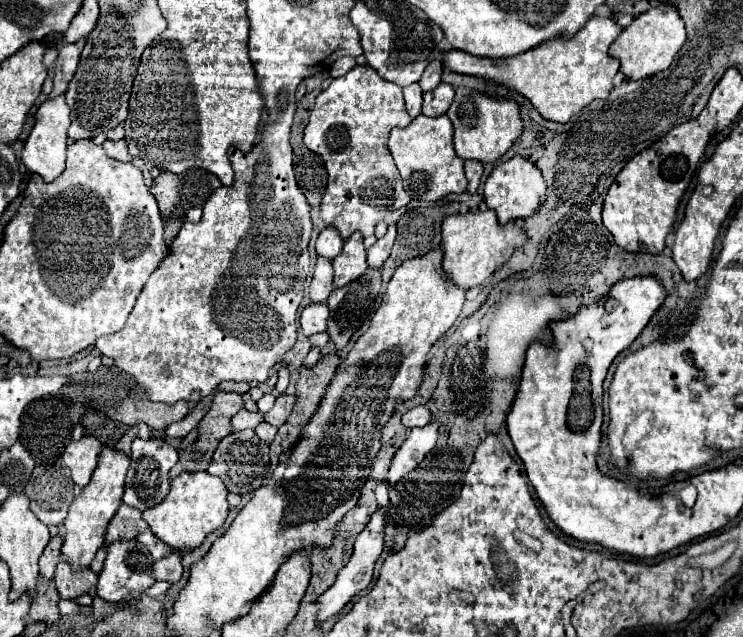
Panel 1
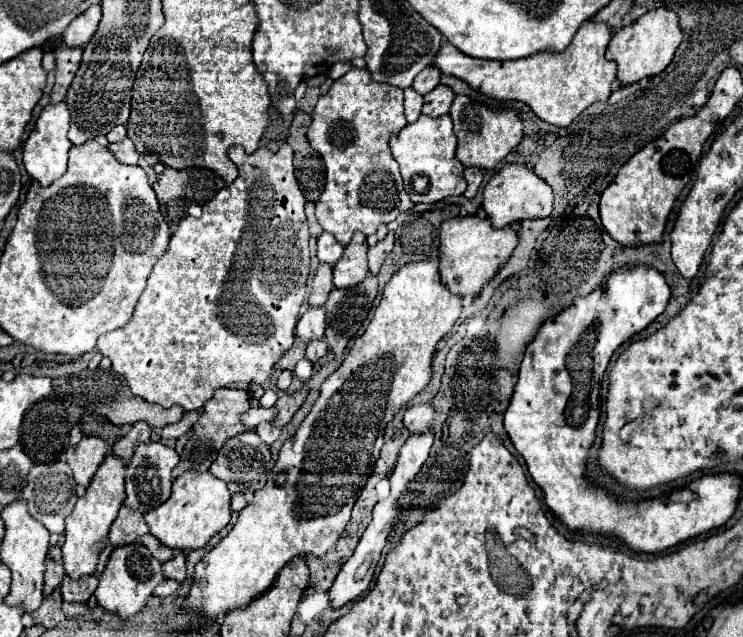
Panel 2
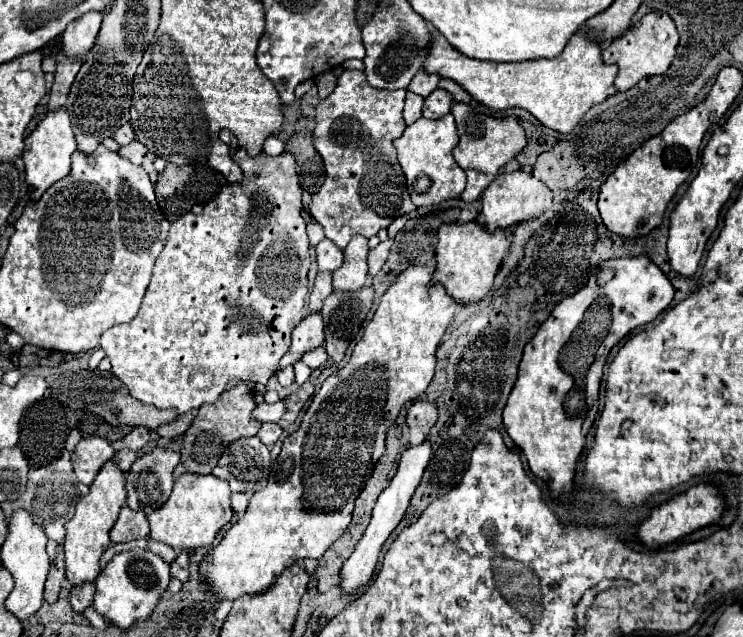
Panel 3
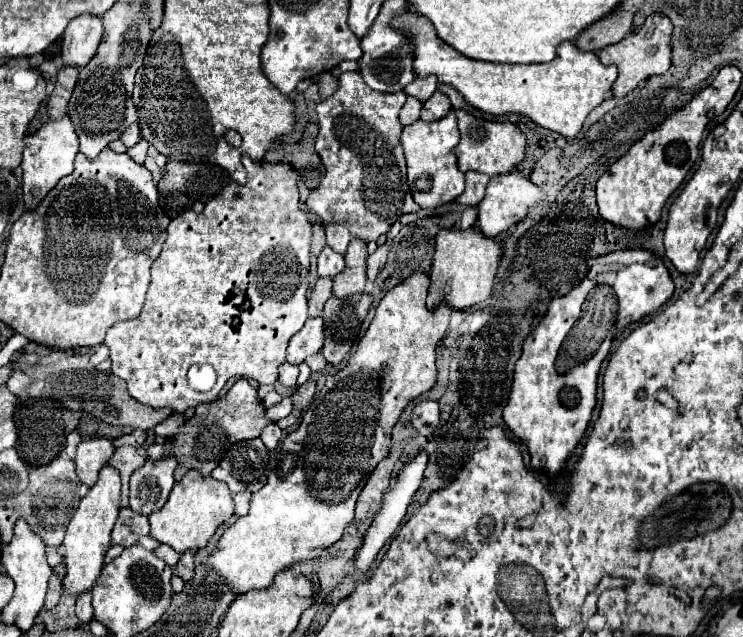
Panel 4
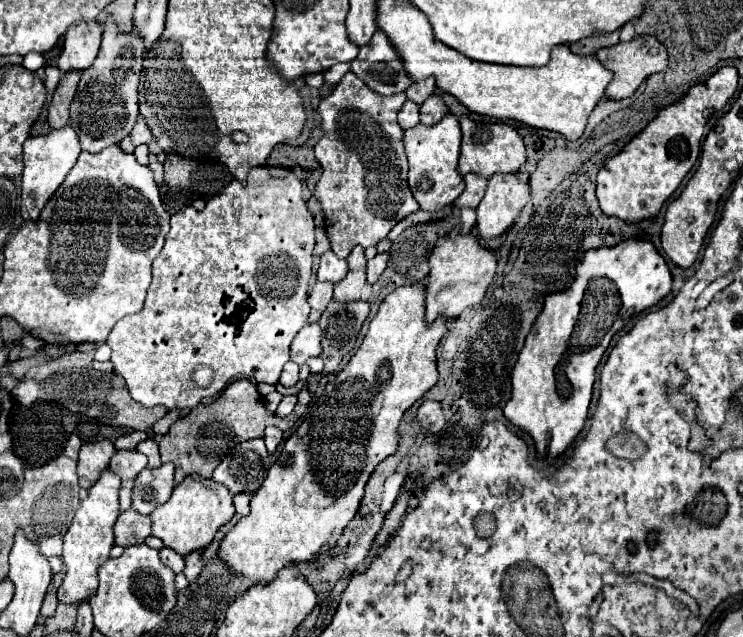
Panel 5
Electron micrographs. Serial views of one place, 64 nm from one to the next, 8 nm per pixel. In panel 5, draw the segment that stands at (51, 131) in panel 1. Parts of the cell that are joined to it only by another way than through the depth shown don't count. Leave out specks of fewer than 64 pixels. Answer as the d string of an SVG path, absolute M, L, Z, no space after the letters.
M64 126L60 130L48 132L46 136L28 138L24 142L24 174L22 174L22 200L20 200L20 212L24 220L40 218L40 212L44 210L46 202L64 182L64 178L76 164L76 158L80 152L82 148L72 126Z

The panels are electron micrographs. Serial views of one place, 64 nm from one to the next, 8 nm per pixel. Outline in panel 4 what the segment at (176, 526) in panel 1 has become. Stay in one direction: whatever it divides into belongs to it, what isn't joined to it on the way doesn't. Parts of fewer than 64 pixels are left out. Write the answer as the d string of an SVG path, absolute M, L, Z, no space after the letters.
M188 470L186 476L174 484L170 498L162 506L162 510L152 512L148 516L150 536L160 540L162 544L172 546L180 554L186 550L198 550L210 542L216 528L228 522L232 514L234 514L234 502L232 494L228 492L228 486L220 484L220 480L214 480L212 476L204 478L196 470Z

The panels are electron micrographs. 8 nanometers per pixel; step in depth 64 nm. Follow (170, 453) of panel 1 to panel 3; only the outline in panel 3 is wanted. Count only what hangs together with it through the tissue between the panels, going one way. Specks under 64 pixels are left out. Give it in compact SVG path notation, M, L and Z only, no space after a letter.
M156 448L154 452L140 456L134 462L126 482L128 508L140 510L144 514L158 510L172 492L172 472L178 462L180 454L164 448Z

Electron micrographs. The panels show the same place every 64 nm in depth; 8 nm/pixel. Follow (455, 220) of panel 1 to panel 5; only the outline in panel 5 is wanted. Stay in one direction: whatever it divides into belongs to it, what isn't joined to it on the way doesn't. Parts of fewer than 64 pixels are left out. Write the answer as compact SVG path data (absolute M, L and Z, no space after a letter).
M474 234L438 238L428 264L430 274L426 278L426 322L434 322L436 318L452 320L458 318L466 308L480 304L496 272L494 252L482 248Z

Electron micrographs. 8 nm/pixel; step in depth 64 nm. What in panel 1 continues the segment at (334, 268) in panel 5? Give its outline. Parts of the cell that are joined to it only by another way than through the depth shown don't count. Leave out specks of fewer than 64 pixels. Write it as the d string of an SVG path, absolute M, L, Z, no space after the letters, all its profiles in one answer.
M322 228L318 240L316 240L316 252L322 258L334 260L340 252L342 252L342 244L344 240L340 240L340 234L332 228Z

